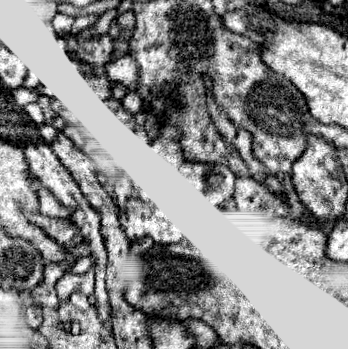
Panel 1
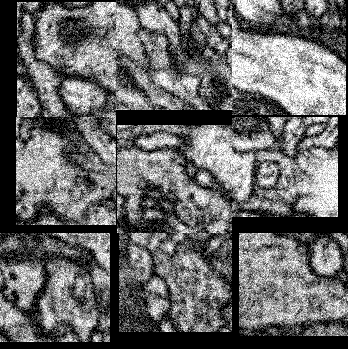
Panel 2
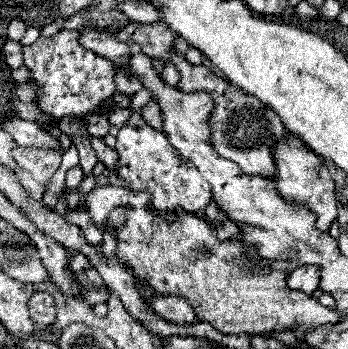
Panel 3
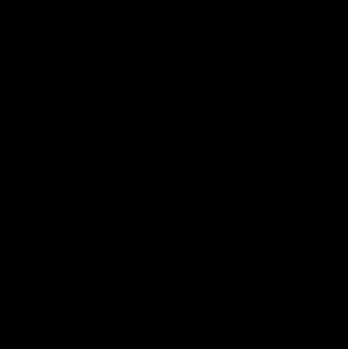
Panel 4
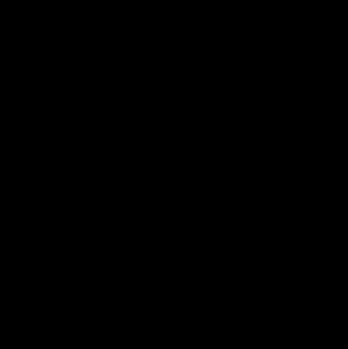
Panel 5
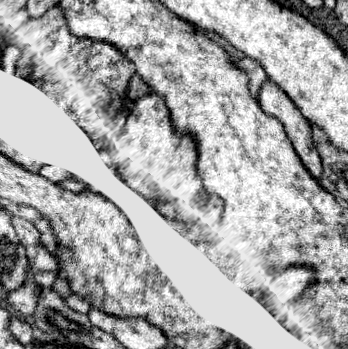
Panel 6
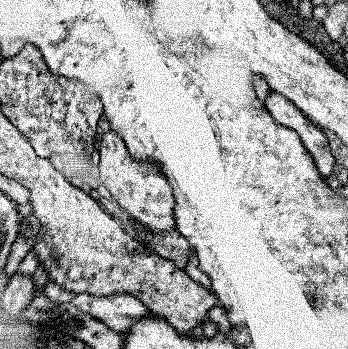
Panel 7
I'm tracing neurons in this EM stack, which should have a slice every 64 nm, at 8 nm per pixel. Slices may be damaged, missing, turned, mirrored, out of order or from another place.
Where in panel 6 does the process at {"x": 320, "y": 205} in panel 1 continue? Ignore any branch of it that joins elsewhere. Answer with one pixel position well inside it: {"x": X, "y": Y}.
{"x": 273, "y": 101}

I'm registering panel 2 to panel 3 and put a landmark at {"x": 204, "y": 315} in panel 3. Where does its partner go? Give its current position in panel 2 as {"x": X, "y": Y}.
{"x": 110, "y": 87}

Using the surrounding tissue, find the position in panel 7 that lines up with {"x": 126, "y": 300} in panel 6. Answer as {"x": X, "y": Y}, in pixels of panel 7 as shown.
{"x": 116, "y": 283}

